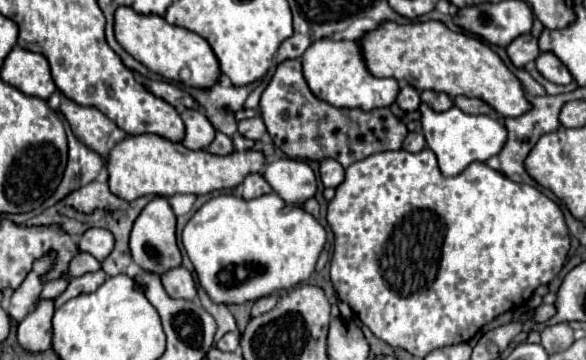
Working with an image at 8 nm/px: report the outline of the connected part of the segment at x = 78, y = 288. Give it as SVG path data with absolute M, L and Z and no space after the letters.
M103 271L87 273L87 275L83 275L83 277L71 279L67 291L55 299L55 305L59 307L61 303L65 303L65 301L69 301L69 299L73 299L73 297L77 297L77 295L81 295L81 293L93 293L105 279L107 279L107 275L105 275Z

